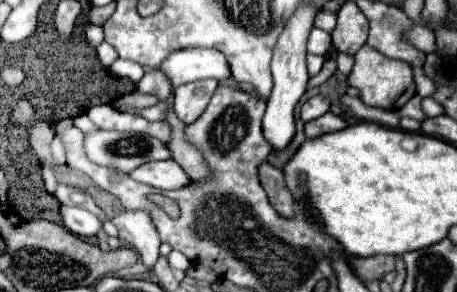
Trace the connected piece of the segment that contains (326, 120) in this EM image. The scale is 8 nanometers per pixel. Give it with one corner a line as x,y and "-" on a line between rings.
327,112
327,114
323,114
323,116
305,124
305,136
309,140
313,140
313,138
319,138
319,136
329,134
329,132
339,132
343,128
347,128
347,122
341,116
335,116
333,112

